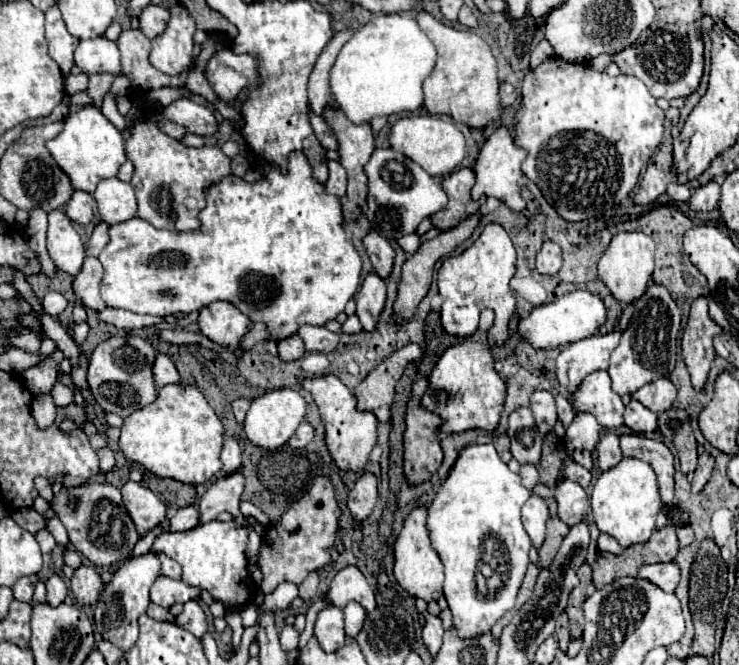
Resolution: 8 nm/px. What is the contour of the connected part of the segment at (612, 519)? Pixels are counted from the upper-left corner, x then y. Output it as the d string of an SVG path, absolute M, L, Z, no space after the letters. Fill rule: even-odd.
M624 457L612 469L600 473L592 489L592 515L600 531L612 535L622 547L646 543L656 529L656 515L662 509L654 469L634 457Z

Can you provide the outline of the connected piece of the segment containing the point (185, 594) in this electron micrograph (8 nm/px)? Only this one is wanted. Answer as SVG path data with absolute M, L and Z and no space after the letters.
M160 575L150 587L150 599L166 609L170 609L174 603L186 603L194 597L200 597L200 589L184 585L180 579L170 579Z

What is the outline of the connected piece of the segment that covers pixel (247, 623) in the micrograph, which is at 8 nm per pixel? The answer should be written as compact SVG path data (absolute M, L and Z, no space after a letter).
M248 604L241 612L242 624L244 628L251 627L256 624L258 619L257 609L253 604Z

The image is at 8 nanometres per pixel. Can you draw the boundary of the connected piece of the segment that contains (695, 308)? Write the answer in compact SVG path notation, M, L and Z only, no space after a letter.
M698 297L692 303L690 319L682 335L682 357L692 377L692 387L696 391L704 391L704 383L706 383L710 365L716 357L712 339L718 333L722 333L722 327L710 319L708 299Z

